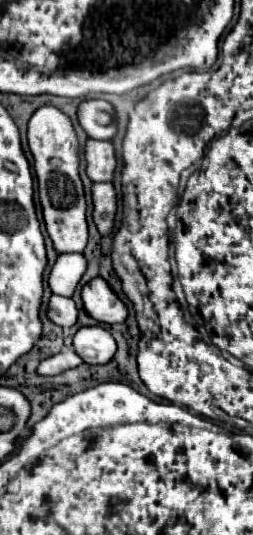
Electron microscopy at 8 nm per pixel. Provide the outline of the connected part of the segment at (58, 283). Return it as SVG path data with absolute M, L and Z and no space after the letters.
M81 252L59 254L59 258L49 274L49 286L51 286L53 294L73 296L85 270L87 270L87 258Z

